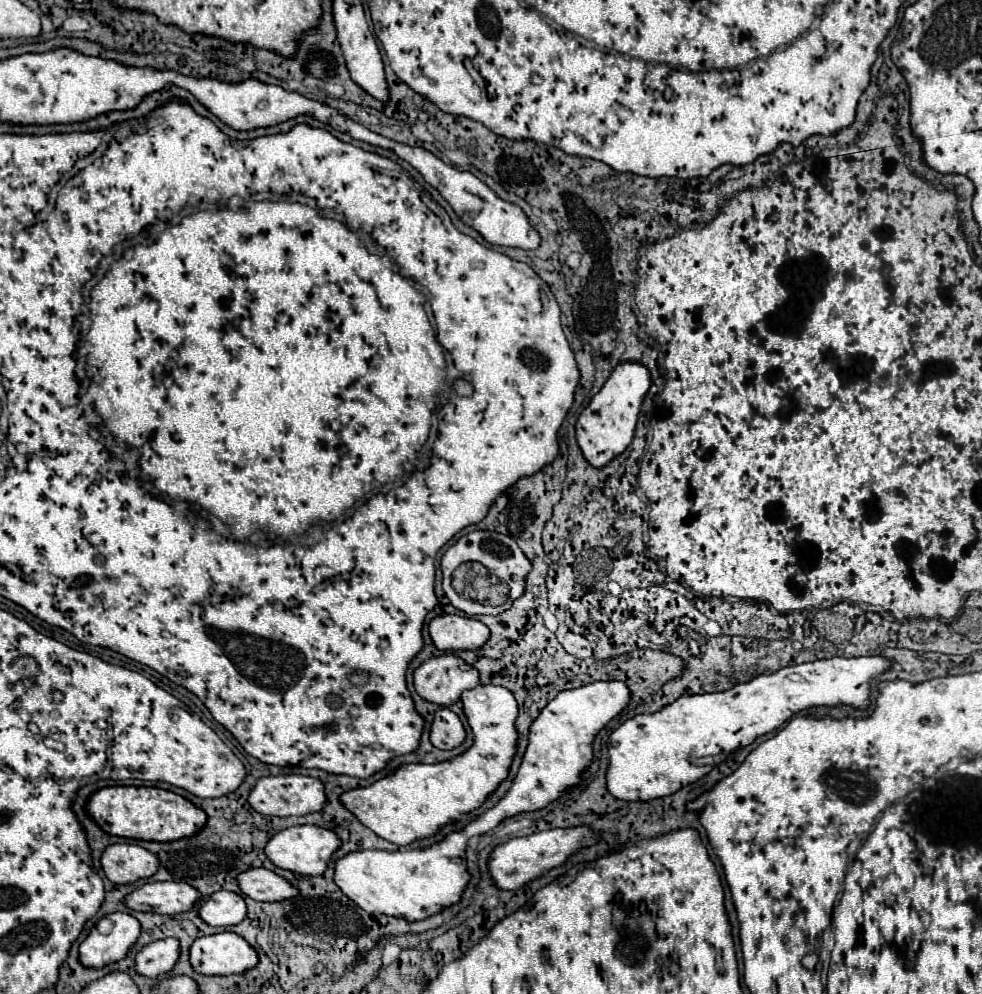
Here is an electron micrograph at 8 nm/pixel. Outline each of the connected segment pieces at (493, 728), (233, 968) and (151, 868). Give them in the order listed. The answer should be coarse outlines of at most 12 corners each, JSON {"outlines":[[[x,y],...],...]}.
{"outlines":[[[462,694],[474,744],[342,796],[398,846],[480,808],[508,778],[518,702]],[[236,932],[194,940],[200,974],[242,974],[258,950]],[[112,844],[102,868],[114,884],[158,872],[158,858],[138,844]]]}

